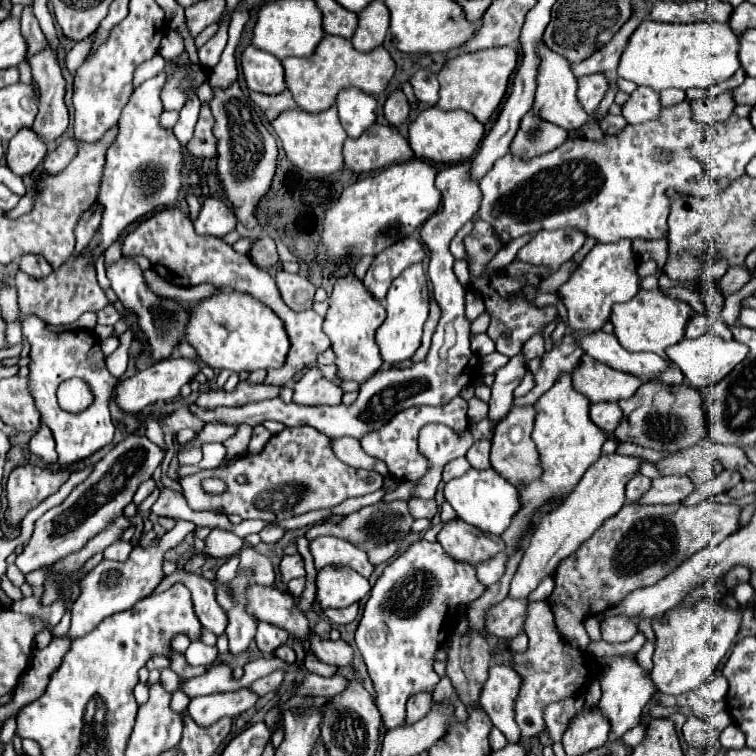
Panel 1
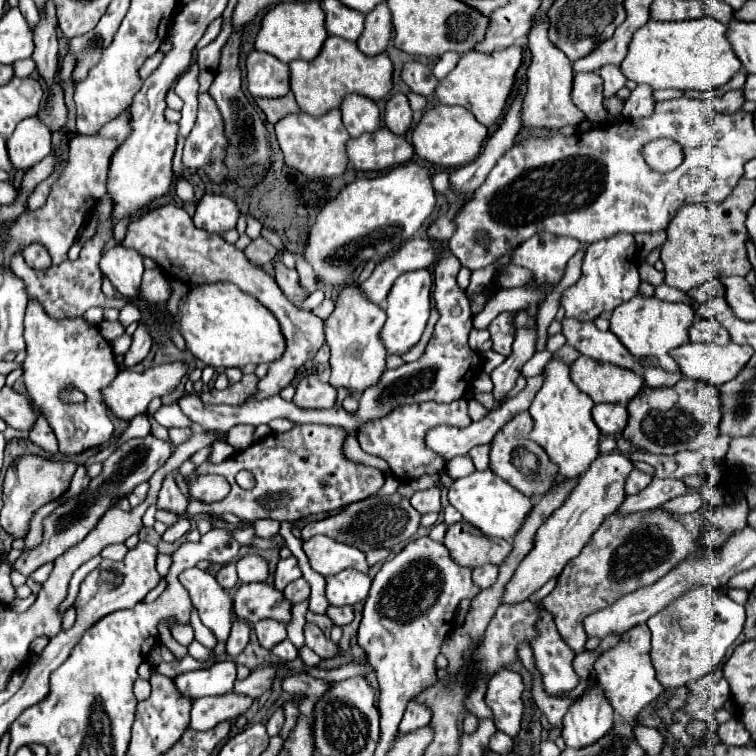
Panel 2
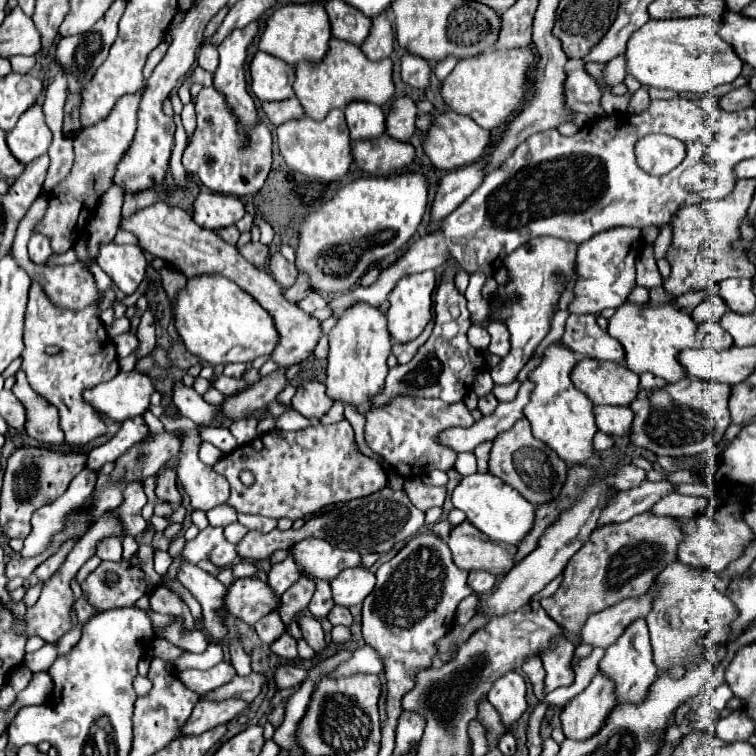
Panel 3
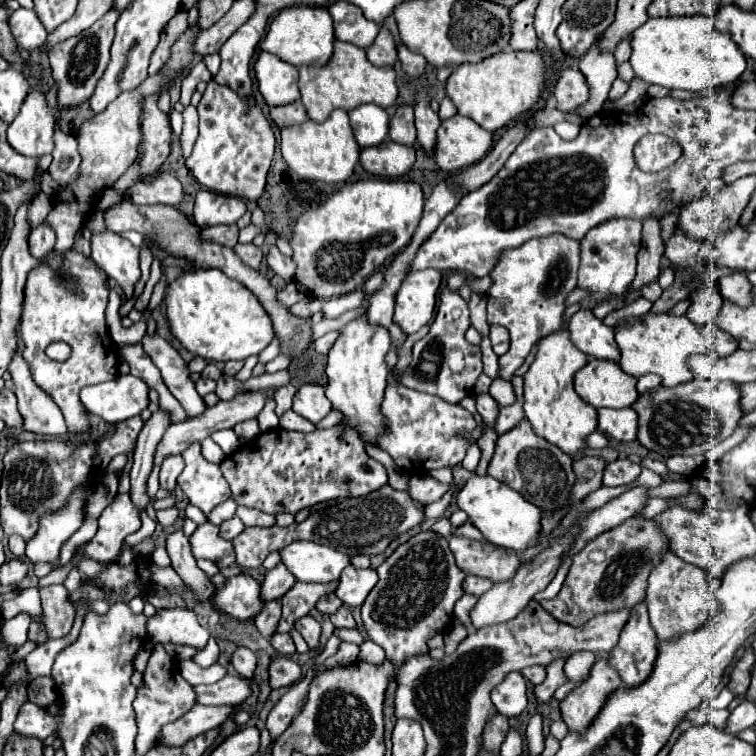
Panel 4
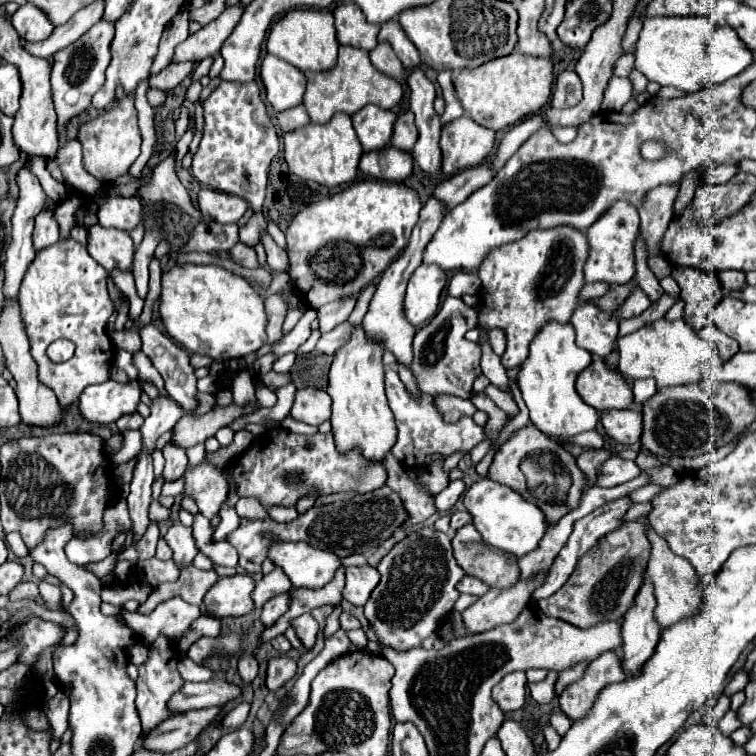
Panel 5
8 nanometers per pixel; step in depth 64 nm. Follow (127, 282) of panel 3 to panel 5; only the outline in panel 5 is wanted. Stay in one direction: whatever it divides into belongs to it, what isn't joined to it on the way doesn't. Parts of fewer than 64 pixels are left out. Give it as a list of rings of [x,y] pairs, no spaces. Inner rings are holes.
[[[94,224],[88,228],[86,248],[88,254],[106,270],[132,270],[136,248],[128,232],[122,232],[118,228],[102,228],[100,224]]]

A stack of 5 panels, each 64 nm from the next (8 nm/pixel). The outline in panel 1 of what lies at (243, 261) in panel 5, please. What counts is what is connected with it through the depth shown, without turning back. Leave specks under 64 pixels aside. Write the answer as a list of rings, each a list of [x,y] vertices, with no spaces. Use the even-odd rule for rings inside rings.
[[[260,236],[254,240],[248,256],[252,258],[252,262],[260,268],[272,268],[278,264],[278,252],[276,252],[276,244],[270,236]]]

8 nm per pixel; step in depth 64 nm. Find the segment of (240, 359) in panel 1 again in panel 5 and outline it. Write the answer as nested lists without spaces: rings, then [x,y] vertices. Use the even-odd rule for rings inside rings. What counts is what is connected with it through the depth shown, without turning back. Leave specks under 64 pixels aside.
[[[180,264],[162,274],[160,320],[186,352],[210,358],[242,358],[266,342],[266,312],[258,290],[214,264]]]

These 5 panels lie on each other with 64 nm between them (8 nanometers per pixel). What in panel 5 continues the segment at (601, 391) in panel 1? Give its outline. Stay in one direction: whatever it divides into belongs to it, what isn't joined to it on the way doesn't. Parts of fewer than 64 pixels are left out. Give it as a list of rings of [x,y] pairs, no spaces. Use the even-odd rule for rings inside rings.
[[[594,356],[592,364],[578,376],[576,390],[588,406],[596,408],[598,414],[630,408],[634,404],[634,394],[626,378],[620,372],[610,370],[600,356]]]

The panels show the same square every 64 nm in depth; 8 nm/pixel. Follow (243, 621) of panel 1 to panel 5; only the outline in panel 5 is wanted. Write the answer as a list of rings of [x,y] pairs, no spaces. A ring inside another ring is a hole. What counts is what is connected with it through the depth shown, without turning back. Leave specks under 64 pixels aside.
[[[244,652],[238,660],[238,674],[240,674],[244,684],[250,684],[258,674],[258,660],[252,654]]]

